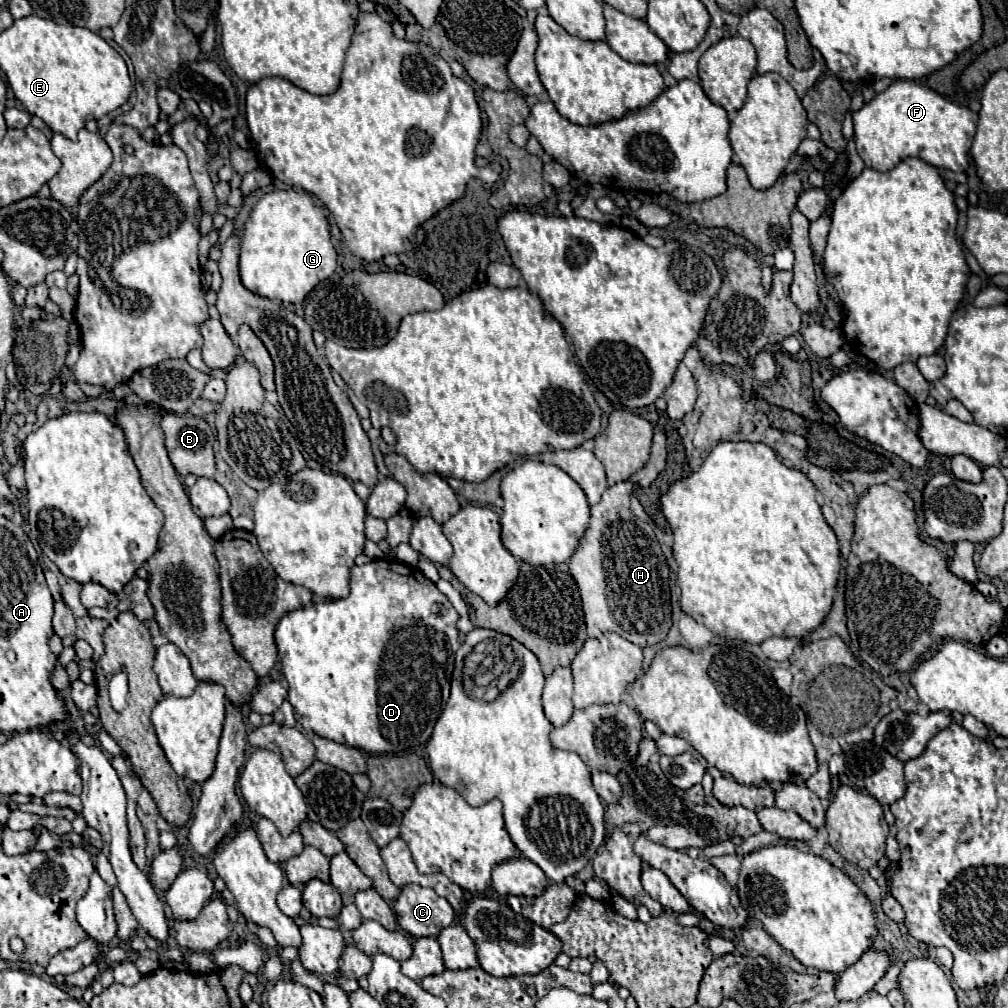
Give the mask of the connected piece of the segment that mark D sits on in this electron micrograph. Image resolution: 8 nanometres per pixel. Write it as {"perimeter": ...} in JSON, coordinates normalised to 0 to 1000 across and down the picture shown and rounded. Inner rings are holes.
{"perimeter":[[[371,555],[359,563],[349,563],[347,566],[347,590],[343,594],[331,594],[331,596],[323,596],[323,598],[313,598],[310,602],[300,602],[294,606],[288,606],[280,612],[280,616],[274,622],[274,640],[276,640],[276,652],[280,656],[280,668],[288,680],[286,684],[286,695],[290,697],[292,705],[300,711],[300,715],[304,717],[306,711],[306,719],[308,723],[323,733],[329,733],[333,737],[345,737],[345,741],[353,741],[359,743],[363,747],[399,747],[399,745],[407,745],[419,737],[423,737],[429,729],[429,723],[438,707],[438,695],[444,695],[446,689],[446,670],[450,664],[450,648],[456,642],[456,630],[452,624],[452,614],[454,608],[450,606],[450,602],[446,600],[446,596],[442,594],[442,590],[438,590],[433,580],[423,574],[417,564],[413,563],[405,563],[401,559],[395,557],[385,557],[385,555]],[[389,564],[409,564],[409,568],[405,570],[397,570]]]}

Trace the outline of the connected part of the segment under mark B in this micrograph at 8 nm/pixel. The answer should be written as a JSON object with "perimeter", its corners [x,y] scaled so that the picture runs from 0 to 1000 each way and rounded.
{"perimeter":[[[165,410],[161,412],[161,418],[159,418],[159,426],[163,430],[163,441],[165,441],[165,447],[167,447],[167,453],[173,461],[173,465],[185,473],[187,469],[192,469],[196,473],[212,473],[212,467],[214,467],[214,459],[212,459],[212,447],[210,447],[210,441],[212,441],[212,430],[208,426],[208,422],[198,416],[198,414],[192,414],[192,412],[175,412],[175,410]]]}

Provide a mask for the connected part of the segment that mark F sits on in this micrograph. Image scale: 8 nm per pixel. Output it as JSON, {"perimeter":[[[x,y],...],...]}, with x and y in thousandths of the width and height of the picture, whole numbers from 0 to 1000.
{"perimeter":[[[891,78],[877,92],[847,112],[849,150],[859,166],[883,170],[899,156],[913,156],[931,168],[946,172],[962,166],[962,144],[968,132],[970,112],[937,98],[921,84]]]}

